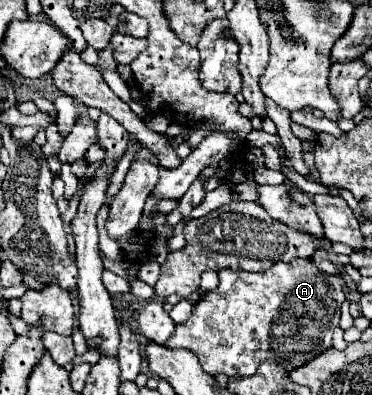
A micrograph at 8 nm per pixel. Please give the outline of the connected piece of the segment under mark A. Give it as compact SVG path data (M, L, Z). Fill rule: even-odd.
M294 260L294 262L276 262L272 264L268 270L264 272L244 272L244 270L230 270L230 268L222 268L218 270L218 278L220 278L220 284L216 290L212 292L206 292L202 294L200 302L194 306L194 312L192 316L176 326L176 332L172 334L172 338L166 342L166 346L170 348L190 348L198 360L200 360L200 366L216 376L216 374L226 374L226 376L254 376L258 366L262 364L262 360L302 360L306 362L306 358L314 358L318 354L322 354L324 350L328 350L332 346L332 330L338 328L338 322L340 322L340 304L344 302L344 294L342 294L342 280L340 276L330 276L330 274L322 274L310 260Z

